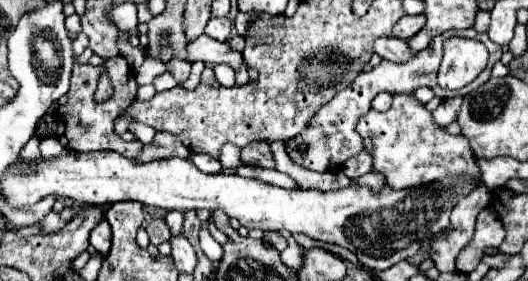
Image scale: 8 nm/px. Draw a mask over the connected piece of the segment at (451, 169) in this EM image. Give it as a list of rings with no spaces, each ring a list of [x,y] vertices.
[[[396,94],[390,110],[370,110],[358,120],[358,134],[364,138],[364,148],[372,156],[374,172],[382,174],[392,188],[412,188],[442,180],[442,176],[474,176],[480,178],[468,138],[452,136],[438,126],[432,112],[424,108],[412,94]]]

